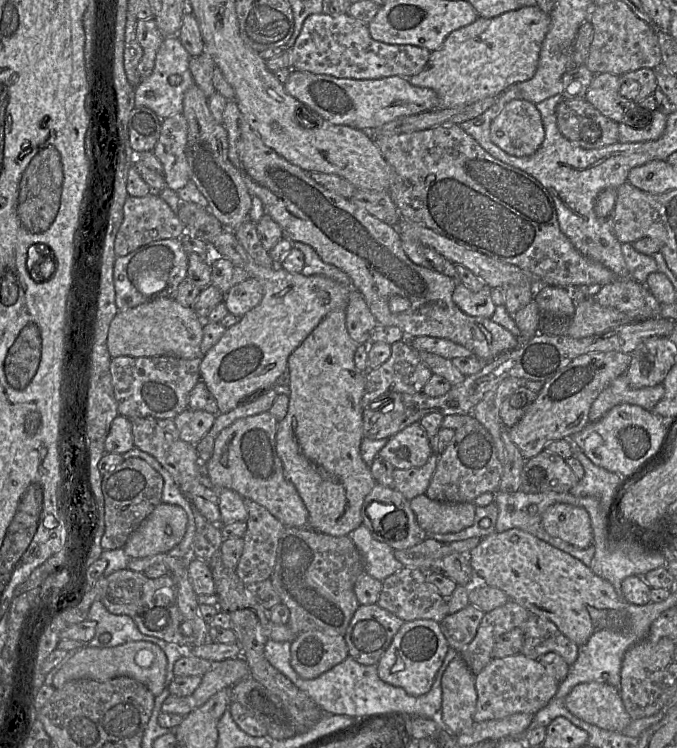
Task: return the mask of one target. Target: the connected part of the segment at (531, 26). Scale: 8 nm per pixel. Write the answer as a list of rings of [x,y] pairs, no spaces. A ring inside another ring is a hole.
[[[535,6],[492,18],[479,17],[470,25],[452,31],[443,45],[431,52],[423,70],[408,81],[413,86],[433,89],[439,98],[436,109],[465,106],[499,96],[510,86],[534,76],[550,24],[550,14]]]

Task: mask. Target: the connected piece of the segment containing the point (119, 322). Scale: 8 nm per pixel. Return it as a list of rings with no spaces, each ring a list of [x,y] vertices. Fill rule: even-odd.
[[[174,298],[152,299],[136,307],[119,311],[112,319],[107,348],[111,357],[154,357],[175,355],[181,358],[201,358],[200,344],[203,339],[203,323],[194,309],[184,306]]]

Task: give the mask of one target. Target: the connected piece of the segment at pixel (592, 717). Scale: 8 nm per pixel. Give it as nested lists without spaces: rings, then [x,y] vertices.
[[[602,682],[576,685],[565,698],[566,709],[577,718],[601,729],[620,732],[631,722],[620,690]]]

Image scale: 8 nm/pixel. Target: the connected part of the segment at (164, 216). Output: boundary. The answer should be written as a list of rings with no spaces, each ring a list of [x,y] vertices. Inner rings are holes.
[[[156,192],[144,197],[128,195],[123,206],[123,221],[114,241],[114,251],[117,257],[125,256],[153,241],[180,239],[184,233],[185,227],[177,214]]]

